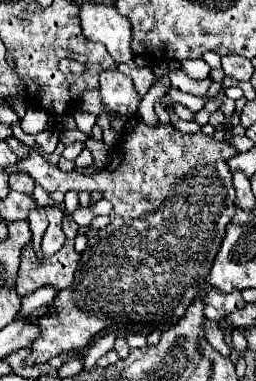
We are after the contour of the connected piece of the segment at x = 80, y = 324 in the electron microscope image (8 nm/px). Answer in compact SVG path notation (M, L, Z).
M137 119L133 131L123 133L111 149L111 161L101 173L81 175L77 171L63 173L57 165L43 159L35 149L19 161L17 171L27 171L47 193L53 191L103 191L103 197L113 203L111 223L101 229L97 245L87 245L83 251L75 281L71 287L57 293L53 301L53 315L37 321L41 333L31 343L31 353L25 365L47 363L47 359L65 351L77 351L89 345L89 341L103 329L121 327L129 333L151 333L173 327L187 311L187 307L205 295L205 279L209 265L213 263L227 223L235 215L235 189L232 173L225 165L235 149L227 141L215 141L213 136L195 133L179 133L171 125L147 127Z

